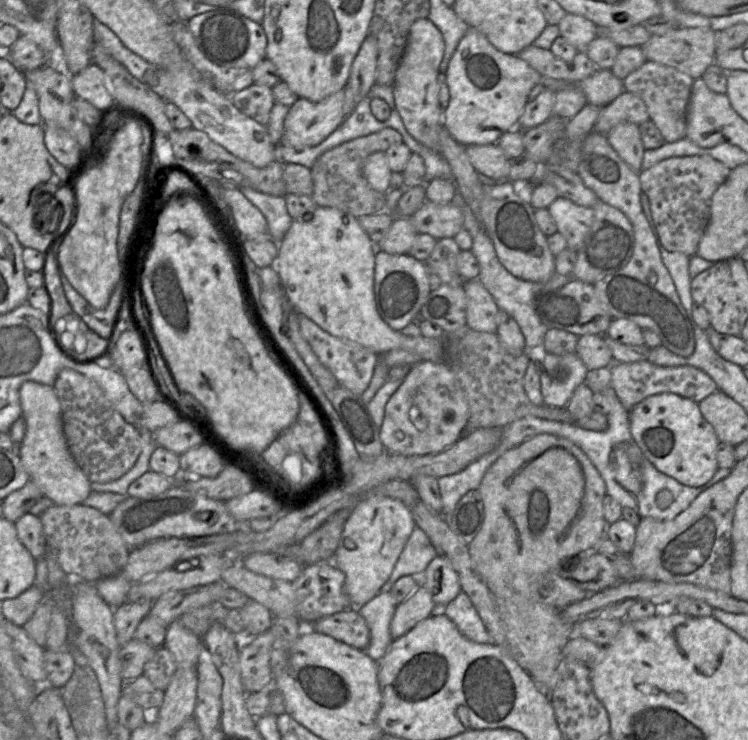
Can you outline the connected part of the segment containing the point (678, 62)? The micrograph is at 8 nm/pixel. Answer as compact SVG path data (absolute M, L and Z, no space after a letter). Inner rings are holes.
M676 28L662 36L651 38L641 48L647 61L675 68L692 79L697 79L714 63L716 42L717 33L710 28Z

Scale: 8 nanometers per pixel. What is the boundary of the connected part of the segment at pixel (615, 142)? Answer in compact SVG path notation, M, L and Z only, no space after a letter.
M630 122L615 125L606 135L611 147L623 161L636 173L642 168L645 148L643 146L639 126Z

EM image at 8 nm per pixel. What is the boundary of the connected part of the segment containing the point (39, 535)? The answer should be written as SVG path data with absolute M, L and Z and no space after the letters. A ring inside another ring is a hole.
M26 513L14 522L17 536L34 560L44 558L47 551L43 526L38 516Z

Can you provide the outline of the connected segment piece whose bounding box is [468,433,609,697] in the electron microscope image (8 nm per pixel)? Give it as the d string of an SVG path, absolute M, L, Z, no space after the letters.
M543 433L531 437L501 455L486 471L478 491L480 492L484 505L484 521L478 534L471 543L468 544L471 560L477 573L495 597L500 617L505 625L507 651L520 667L531 676L538 689L550 697L556 684L557 667L562 660L562 650L567 642L575 635L576 624L570 624L564 621L560 617L561 609L555 609L537 600L537 578L549 572L558 572L563 563L566 563L578 553L593 550L598 541L606 536L606 529L609 525L603 513L606 484L597 468L580 447L566 438Z

